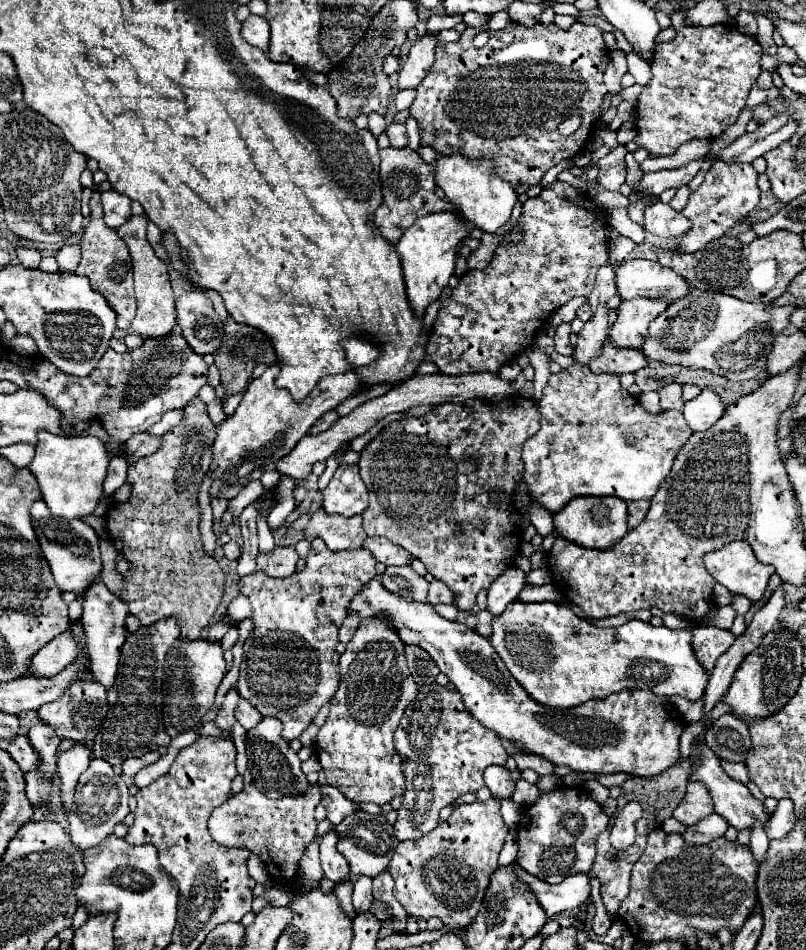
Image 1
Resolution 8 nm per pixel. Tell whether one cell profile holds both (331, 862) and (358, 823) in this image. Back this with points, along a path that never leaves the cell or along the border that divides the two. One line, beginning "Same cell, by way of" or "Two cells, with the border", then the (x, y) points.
Two cells, with the border (333, 828), (339, 837), (337, 850), (348, 861), (350, 866), (349, 873)

